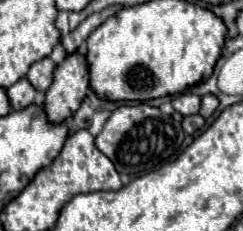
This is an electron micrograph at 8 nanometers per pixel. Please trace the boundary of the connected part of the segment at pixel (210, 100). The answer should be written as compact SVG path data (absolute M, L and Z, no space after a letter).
M210 93L204 95L204 97L202 97L202 109L200 109L200 115L208 119L208 117L218 109L218 105L220 105L220 101L218 101L216 95L210 95Z

